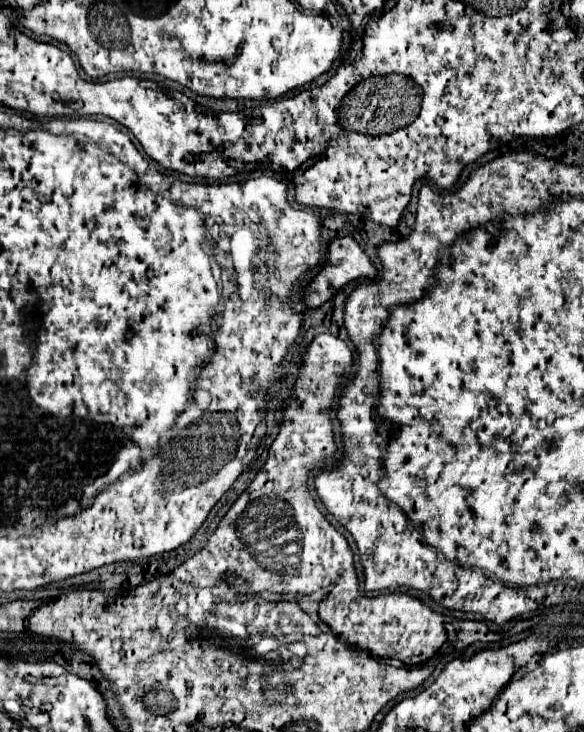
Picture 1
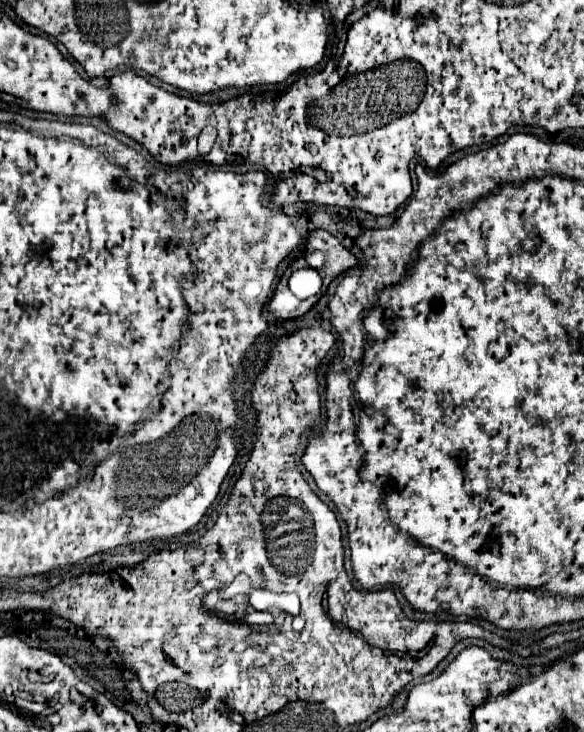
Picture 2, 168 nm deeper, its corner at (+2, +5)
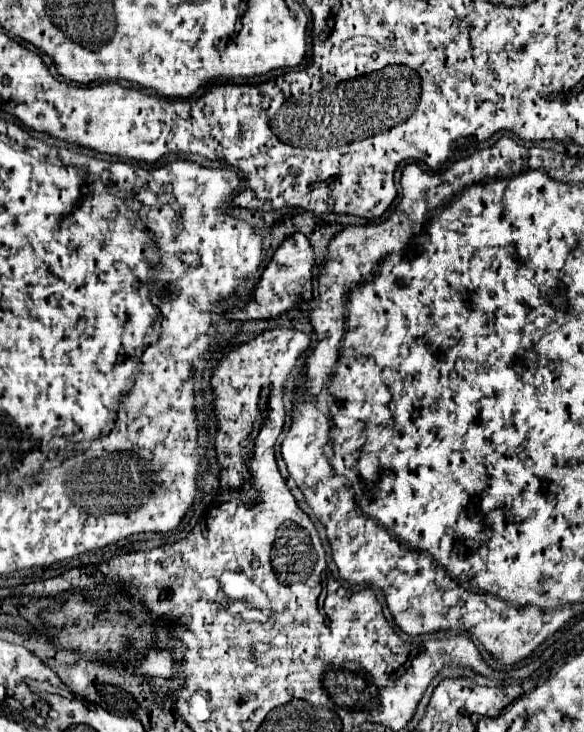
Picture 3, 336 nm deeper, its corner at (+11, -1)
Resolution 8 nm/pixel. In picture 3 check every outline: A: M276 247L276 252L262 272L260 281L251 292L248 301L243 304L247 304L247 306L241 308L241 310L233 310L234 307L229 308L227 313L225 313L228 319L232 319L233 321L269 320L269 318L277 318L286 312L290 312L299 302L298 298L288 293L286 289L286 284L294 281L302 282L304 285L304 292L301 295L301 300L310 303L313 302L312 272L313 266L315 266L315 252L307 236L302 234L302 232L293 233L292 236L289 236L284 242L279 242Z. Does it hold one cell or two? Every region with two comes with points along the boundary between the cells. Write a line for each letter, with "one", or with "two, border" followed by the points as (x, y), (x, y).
A: one

